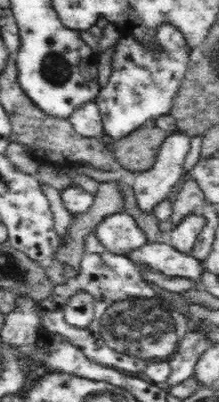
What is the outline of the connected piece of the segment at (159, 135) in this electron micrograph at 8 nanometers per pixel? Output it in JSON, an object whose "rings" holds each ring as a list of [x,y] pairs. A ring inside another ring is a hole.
{"rings":[[[171,114],[159,116],[128,136],[112,142],[120,166],[135,173],[152,169],[163,143],[178,133],[178,124]]]}

